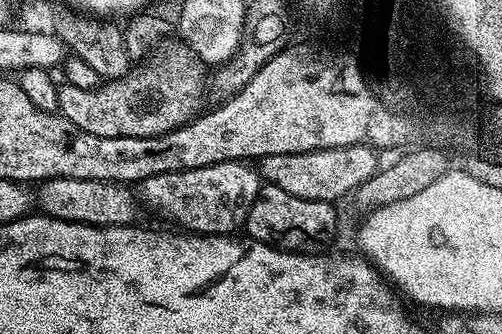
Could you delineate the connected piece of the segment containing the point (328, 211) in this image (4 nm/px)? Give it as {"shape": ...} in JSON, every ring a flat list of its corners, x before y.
{"shape":[[264,184,258,198,254,198,254,206,250,206,250,214,246,225,249,237,263,244,272,244,275,248,283,248,286,252,307,252,320,254,325,251,328,243,336,240,336,206,327,200,311,200,310,198,297,198,295,194,286,194,273,184]]}

